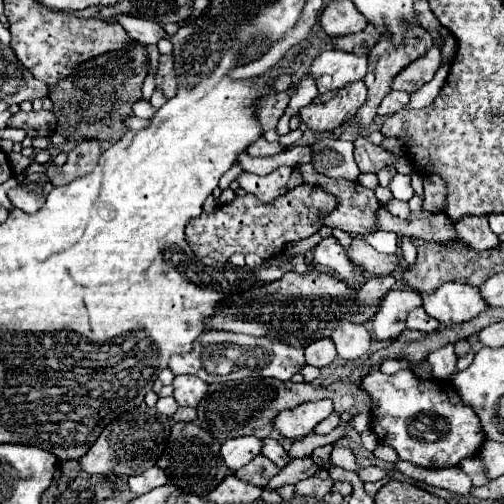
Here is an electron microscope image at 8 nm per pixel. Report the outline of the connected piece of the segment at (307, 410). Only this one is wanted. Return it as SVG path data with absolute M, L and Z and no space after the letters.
M325 398L319 402L299 404L293 410L285 410L275 418L275 428L285 438L303 438L307 436L321 420L333 412L333 400Z

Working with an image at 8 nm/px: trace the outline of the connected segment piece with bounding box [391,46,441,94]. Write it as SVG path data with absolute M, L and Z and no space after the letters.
M433 46L425 56L421 56L413 64L409 64L409 68L405 68L393 80L391 88L411 94L417 88L421 88L423 84L427 84L435 76L435 72L439 70L439 66L441 66L441 50L437 46Z

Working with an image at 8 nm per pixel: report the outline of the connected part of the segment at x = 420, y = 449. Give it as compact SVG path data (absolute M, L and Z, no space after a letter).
M377 368L361 380L361 388L373 398L371 430L377 434L377 438L383 444L389 444L391 448L395 448L395 452L399 454L399 460L407 460L421 468L449 468L449 466L457 466L463 458L477 456L485 440L485 434L481 432L477 414L459 400L449 380L421 380L409 368L399 370L395 374L383 374Z

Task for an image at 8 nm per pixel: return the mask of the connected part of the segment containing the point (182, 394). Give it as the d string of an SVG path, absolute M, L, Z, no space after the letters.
M175 376L173 388L175 388L173 396L179 406L195 408L207 392L207 382L199 380L197 376Z

